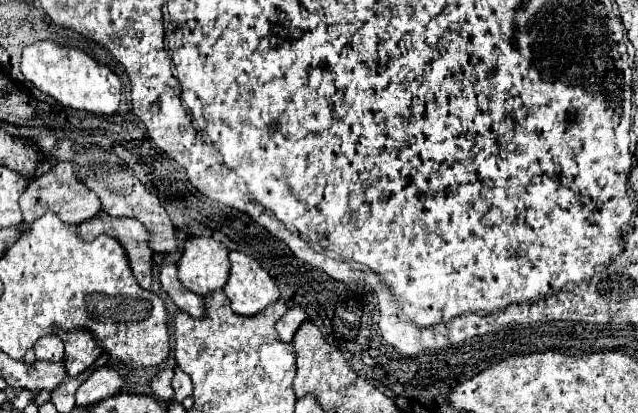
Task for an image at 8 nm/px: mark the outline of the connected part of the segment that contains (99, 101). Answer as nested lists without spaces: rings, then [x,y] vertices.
[[[52,40],[34,42],[24,48],[20,70],[28,82],[58,100],[62,106],[94,114],[114,114],[118,110],[121,100],[121,83],[118,76],[108,66],[98,64],[82,50],[64,48]]]

